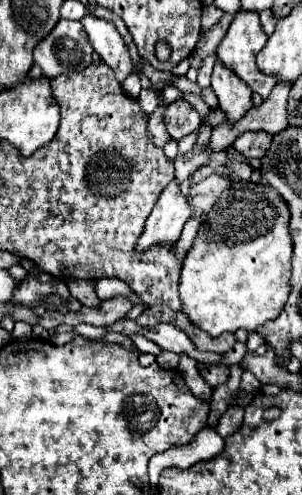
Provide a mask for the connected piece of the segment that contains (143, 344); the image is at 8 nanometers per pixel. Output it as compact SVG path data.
M134 333L134 335L130 335L130 339L142 353L154 353L154 355L162 353L162 349L156 343L152 343L150 339L146 339L142 333Z

